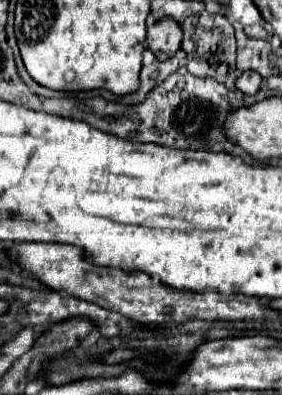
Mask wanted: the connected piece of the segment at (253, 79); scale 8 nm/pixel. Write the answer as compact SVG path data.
M246 71L236 79L236 89L240 89L244 95L254 95L260 89L262 77L256 71Z

